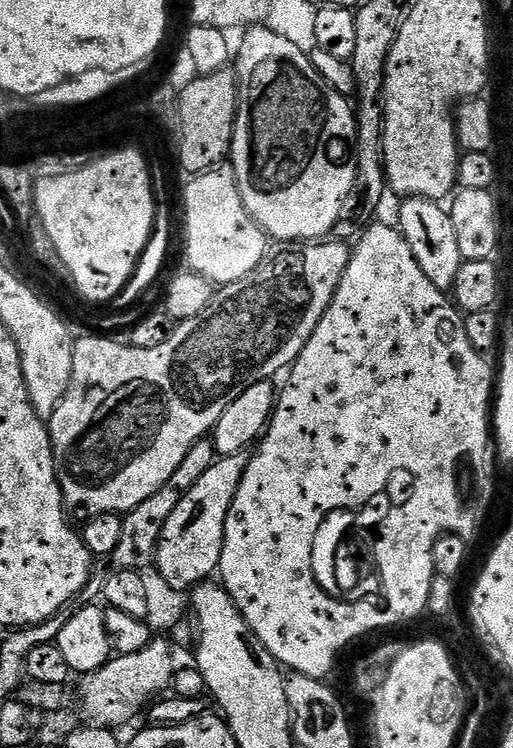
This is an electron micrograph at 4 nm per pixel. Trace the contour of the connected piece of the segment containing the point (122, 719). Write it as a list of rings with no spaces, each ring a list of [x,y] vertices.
[[[153,639],[138,654],[113,655],[96,672],[83,677],[84,692],[79,693],[78,709],[83,727],[94,730],[120,730],[136,715],[143,713],[157,698],[163,697],[172,687],[172,678],[178,663],[172,657],[173,645],[167,640]]]

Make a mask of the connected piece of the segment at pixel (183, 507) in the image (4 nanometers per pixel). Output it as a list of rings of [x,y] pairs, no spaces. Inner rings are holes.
[[[248,452],[217,458],[210,470],[206,470],[206,474],[202,474],[202,478],[198,478],[198,482],[194,482],[194,486],[190,486],[190,490],[180,497],[174,514],[170,514],[170,519],[162,528],[162,538],[156,547],[154,572],[166,578],[166,582],[178,593],[187,593],[196,585],[205,583],[211,577],[208,575],[219,569],[226,514],[234,502],[248,458]]]

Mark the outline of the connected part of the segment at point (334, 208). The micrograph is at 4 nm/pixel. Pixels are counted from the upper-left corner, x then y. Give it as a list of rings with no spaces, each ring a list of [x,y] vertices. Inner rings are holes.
[[[253,26],[247,29],[243,36],[244,41],[240,44],[240,53],[237,56],[235,53],[234,56],[237,86],[236,125],[232,135],[232,151],[230,153],[230,163],[236,175],[238,190],[242,194],[242,202],[246,206],[246,210],[254,218],[254,222],[258,222],[260,229],[271,237],[273,241],[323,241],[331,233],[328,231],[339,222],[340,215],[344,212],[344,203],[347,202],[348,195],[350,197],[353,195],[356,186],[356,117],[353,105],[350,103],[349,97],[334,91],[318,74],[318,70],[314,70],[311,55],[298,50],[298,46],[294,46],[294,42],[286,42],[286,38],[282,38],[282,34],[274,34],[274,30],[270,30],[266,26]]]

